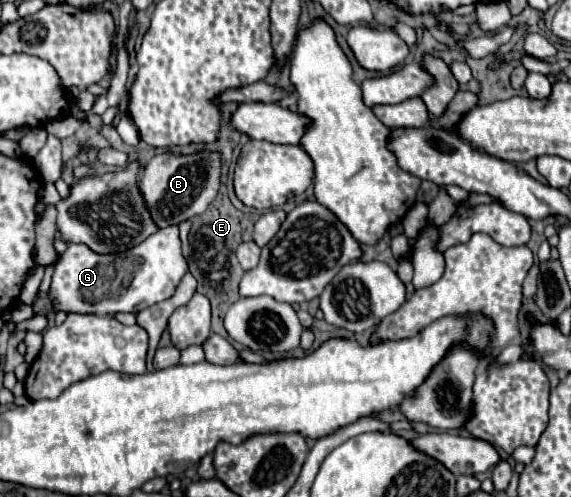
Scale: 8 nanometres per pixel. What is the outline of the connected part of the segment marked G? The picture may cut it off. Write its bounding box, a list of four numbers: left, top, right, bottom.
[49,225,187,317]

